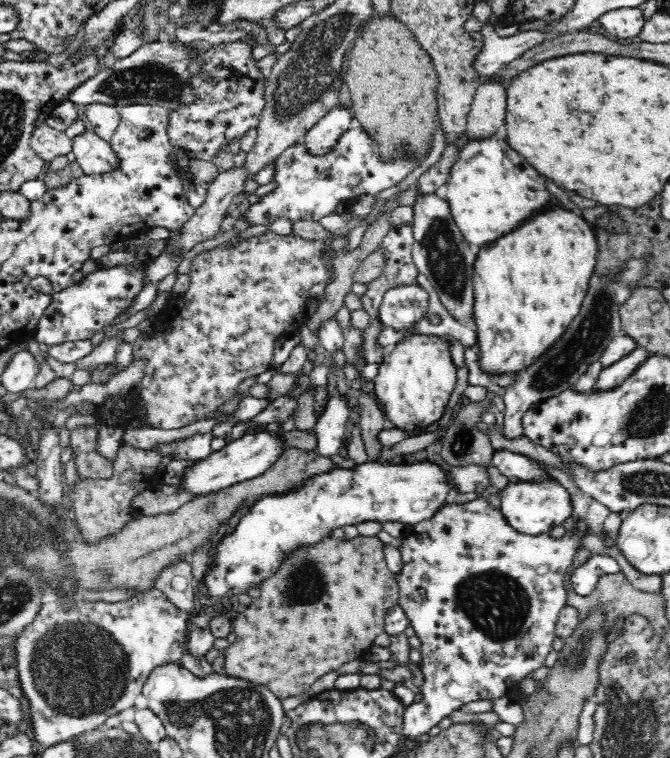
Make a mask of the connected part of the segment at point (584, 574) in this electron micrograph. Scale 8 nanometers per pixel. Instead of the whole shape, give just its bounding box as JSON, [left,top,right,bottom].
[570,553,620,596]

